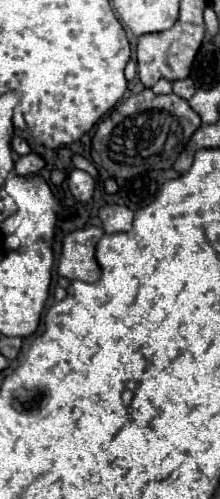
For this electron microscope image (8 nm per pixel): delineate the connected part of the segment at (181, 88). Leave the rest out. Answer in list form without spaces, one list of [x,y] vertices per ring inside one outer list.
[[[190,78],[176,80],[176,82],[174,82],[174,94],[178,94],[180,98],[184,98],[184,100],[190,100],[194,92],[196,92],[196,88],[194,88],[194,82],[192,82]]]

